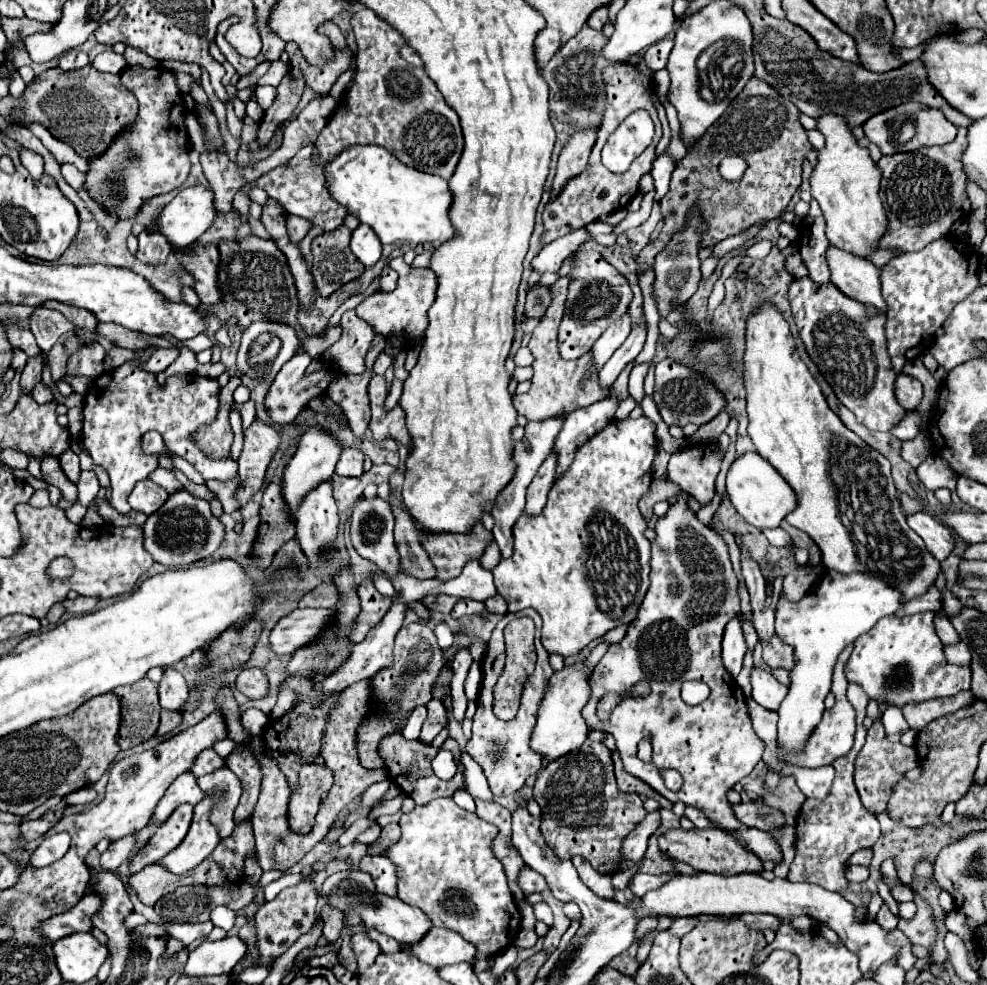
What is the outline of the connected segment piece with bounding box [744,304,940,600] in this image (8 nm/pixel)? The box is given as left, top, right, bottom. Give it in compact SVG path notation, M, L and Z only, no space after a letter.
M762 304L748 318L744 366L748 392L746 410L750 418L748 434L756 446L756 452L760 452L760 456L766 458L798 494L798 508L788 514L786 520L798 530L804 530L818 544L826 568L834 568L842 574L864 572L868 576L880 578L892 588L900 590L906 600L924 594L934 584L940 564L924 548L924 542L908 526L906 516L900 510L898 490L894 488L890 476L890 462L872 450L866 442L856 438L856 434L848 430L828 408L820 384L814 380L796 352L788 322L774 306Z

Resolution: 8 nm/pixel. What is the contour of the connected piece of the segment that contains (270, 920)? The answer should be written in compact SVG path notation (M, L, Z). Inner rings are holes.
M304 880L296 886L284 888L272 902L266 902L256 912L256 936L258 936L258 950L262 954L262 966L268 966L270 956L282 956L304 932L310 930L310 926L316 920L316 902L318 902L318 890L314 882Z

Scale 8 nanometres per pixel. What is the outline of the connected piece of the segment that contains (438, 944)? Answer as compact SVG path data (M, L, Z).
M432 928L418 944L412 944L410 952L434 968L460 962L472 964L476 956L476 948L470 942L444 928Z

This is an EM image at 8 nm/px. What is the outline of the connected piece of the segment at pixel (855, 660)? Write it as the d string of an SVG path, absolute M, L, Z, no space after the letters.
M928 611L908 618L886 616L878 620L872 630L856 640L854 652L844 670L848 682L860 684L870 700L888 702L898 708L908 702L946 698L970 690L970 666L952 666L944 660L944 646L936 634L934 616L934 612Z

